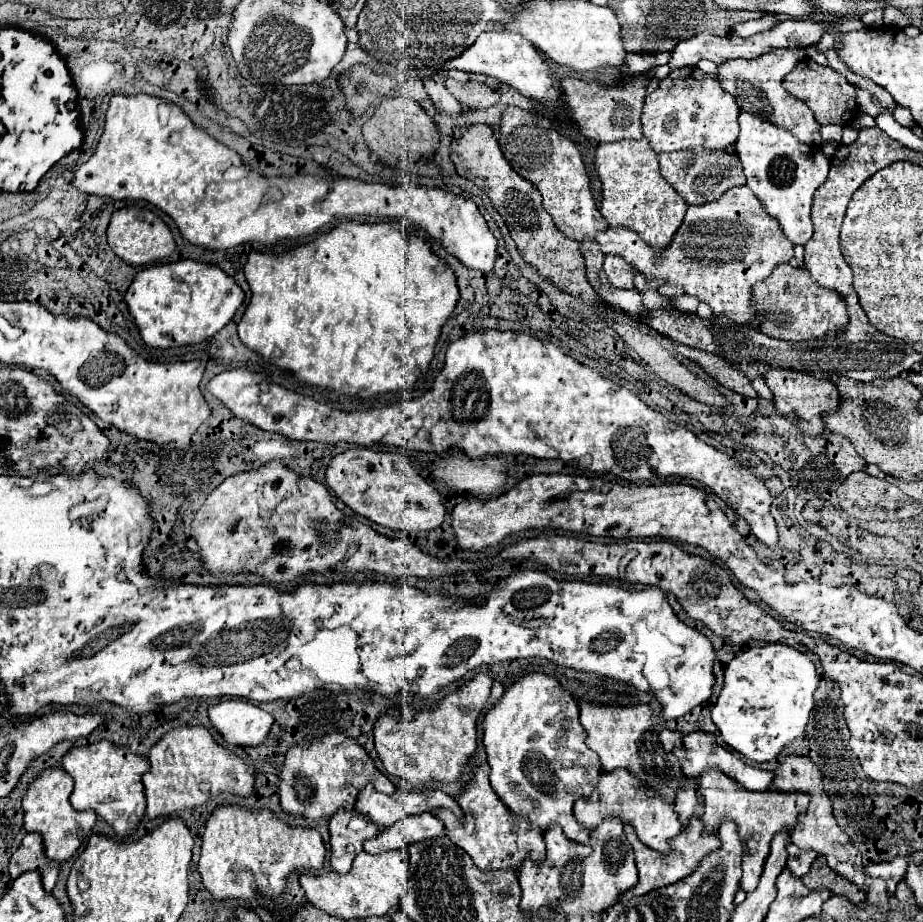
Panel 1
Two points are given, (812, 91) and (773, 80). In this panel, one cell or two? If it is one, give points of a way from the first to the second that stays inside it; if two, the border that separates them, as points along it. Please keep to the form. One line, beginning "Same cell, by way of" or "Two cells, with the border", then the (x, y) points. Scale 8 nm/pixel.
Two cells, with the border (806, 58), (801, 60), (785, 76), (783, 83), (788, 93), (791, 93), (796, 99), (809, 106), (815, 119), (822, 126)

